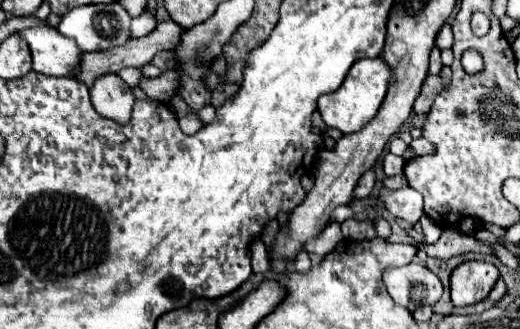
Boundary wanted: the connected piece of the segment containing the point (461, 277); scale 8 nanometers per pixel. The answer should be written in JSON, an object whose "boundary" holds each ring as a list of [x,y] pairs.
{"boundary":[[[464,261],[450,275],[452,303],[456,307],[466,307],[486,299],[498,277],[498,267],[488,261]]]}

